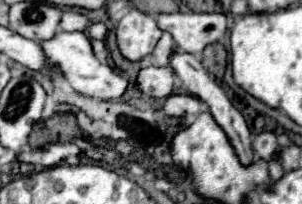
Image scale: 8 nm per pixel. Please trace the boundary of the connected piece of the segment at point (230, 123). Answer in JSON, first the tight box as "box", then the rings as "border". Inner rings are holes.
{"box":[170,52,254,166],"border":[[[178,52],[178,54],[174,54],[174,56],[170,58],[170,66],[172,66],[174,74],[178,76],[178,80],[184,84],[184,88],[186,88],[192,96],[200,98],[200,100],[208,106],[210,114],[214,116],[214,120],[218,122],[218,126],[226,132],[226,136],[228,136],[228,140],[230,140],[230,144],[232,144],[232,148],[236,150],[240,164],[242,164],[242,166],[250,166],[250,164],[254,162],[254,150],[252,150],[250,128],[246,126],[242,114],[230,104],[230,100],[228,100],[228,96],[224,94],[224,90],[210,78],[210,74],[208,74],[206,68],[202,66],[200,58],[198,58],[198,56],[190,56],[190,54],[182,54],[182,52]]]}

